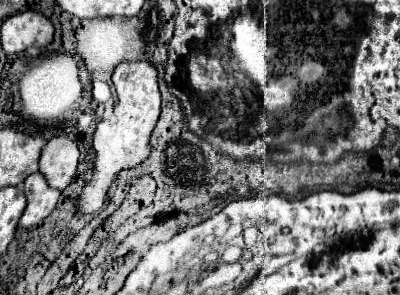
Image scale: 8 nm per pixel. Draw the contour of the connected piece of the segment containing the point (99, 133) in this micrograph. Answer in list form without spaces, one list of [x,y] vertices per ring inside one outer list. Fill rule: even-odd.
[[[126,61],[120,63],[112,73],[112,83],[118,93],[118,103],[114,105],[114,117],[102,119],[94,131],[94,163],[92,175],[78,193],[76,213],[92,215],[104,207],[108,199],[110,185],[116,181],[120,171],[140,165],[152,151],[150,135],[160,117],[160,91],[158,91],[158,71],[152,63]]]

